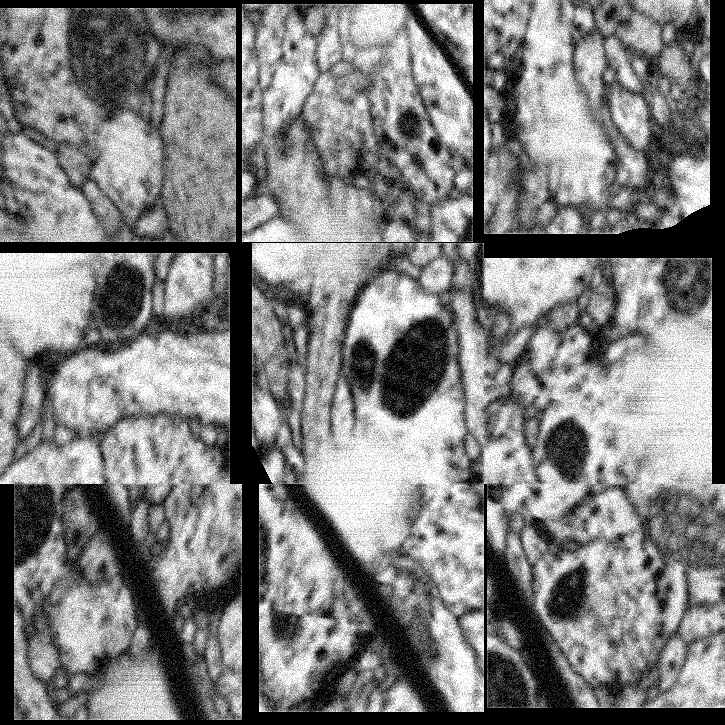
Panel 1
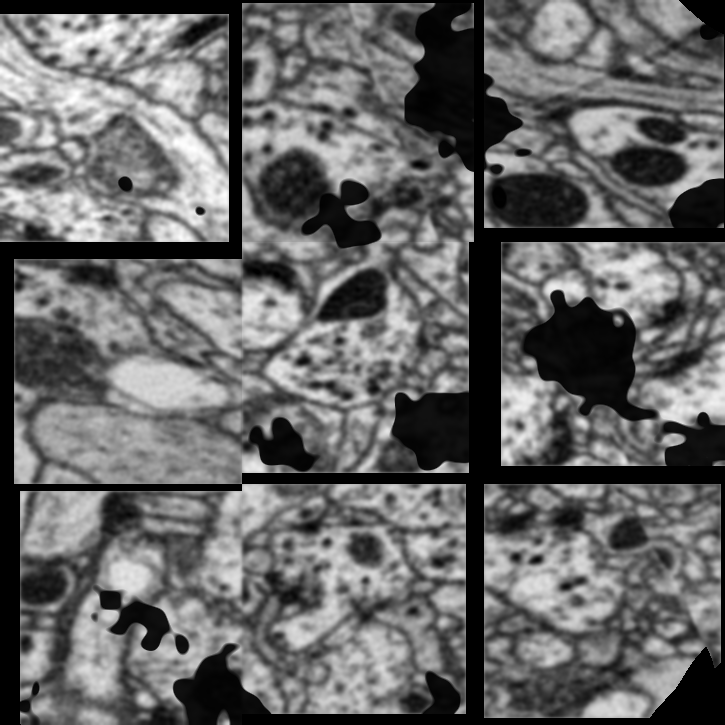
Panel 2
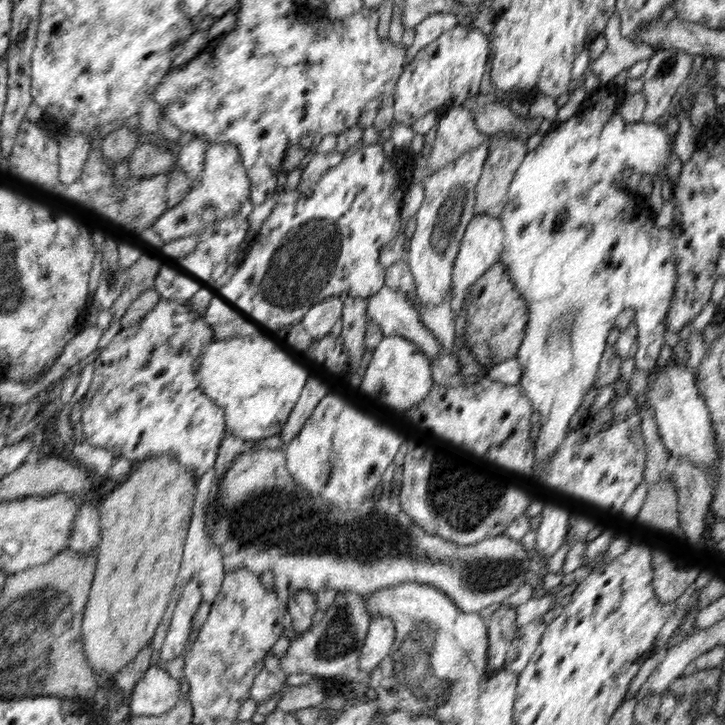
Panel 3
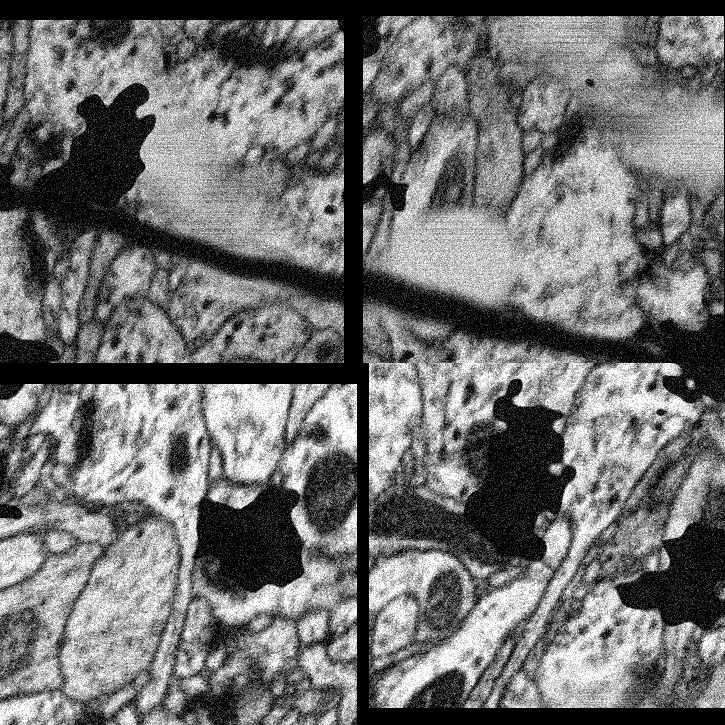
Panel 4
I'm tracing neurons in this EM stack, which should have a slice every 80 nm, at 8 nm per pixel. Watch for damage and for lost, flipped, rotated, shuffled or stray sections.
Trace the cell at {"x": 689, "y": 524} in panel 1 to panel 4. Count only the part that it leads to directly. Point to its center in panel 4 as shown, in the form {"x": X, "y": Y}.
{"x": 248, "y": 405}

